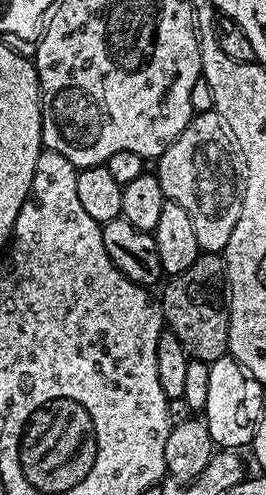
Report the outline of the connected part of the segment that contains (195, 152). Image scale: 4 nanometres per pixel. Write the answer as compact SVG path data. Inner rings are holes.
M218 110L194 113L187 128L183 128L177 139L156 159L155 166L157 179L159 184L163 184L166 199L179 204L179 208L183 208L187 216L191 216L191 224L195 224L195 236L199 240L201 251L206 254L221 254L227 240L231 240L231 232L235 232L235 224L241 215L241 199L245 196L243 174L239 169L239 151L231 132L231 124L223 120Z

